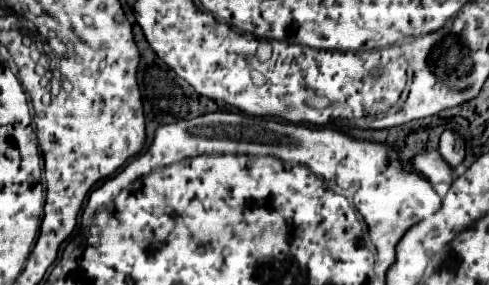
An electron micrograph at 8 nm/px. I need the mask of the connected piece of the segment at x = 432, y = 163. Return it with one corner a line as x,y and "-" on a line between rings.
427,150
409,160
411,168
419,174
423,174
431,184
435,182
451,182
453,180
453,170
443,162
441,154
437,150

